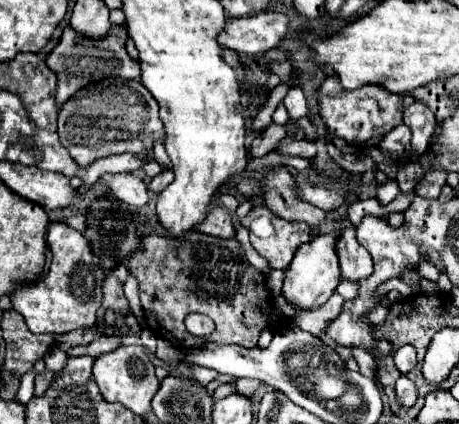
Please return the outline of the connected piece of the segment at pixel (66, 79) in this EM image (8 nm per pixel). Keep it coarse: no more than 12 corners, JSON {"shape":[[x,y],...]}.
{"shape":[[68,26],[46,58],[58,76],[56,102],[108,78],[138,78],[126,28],[102,40]]}

